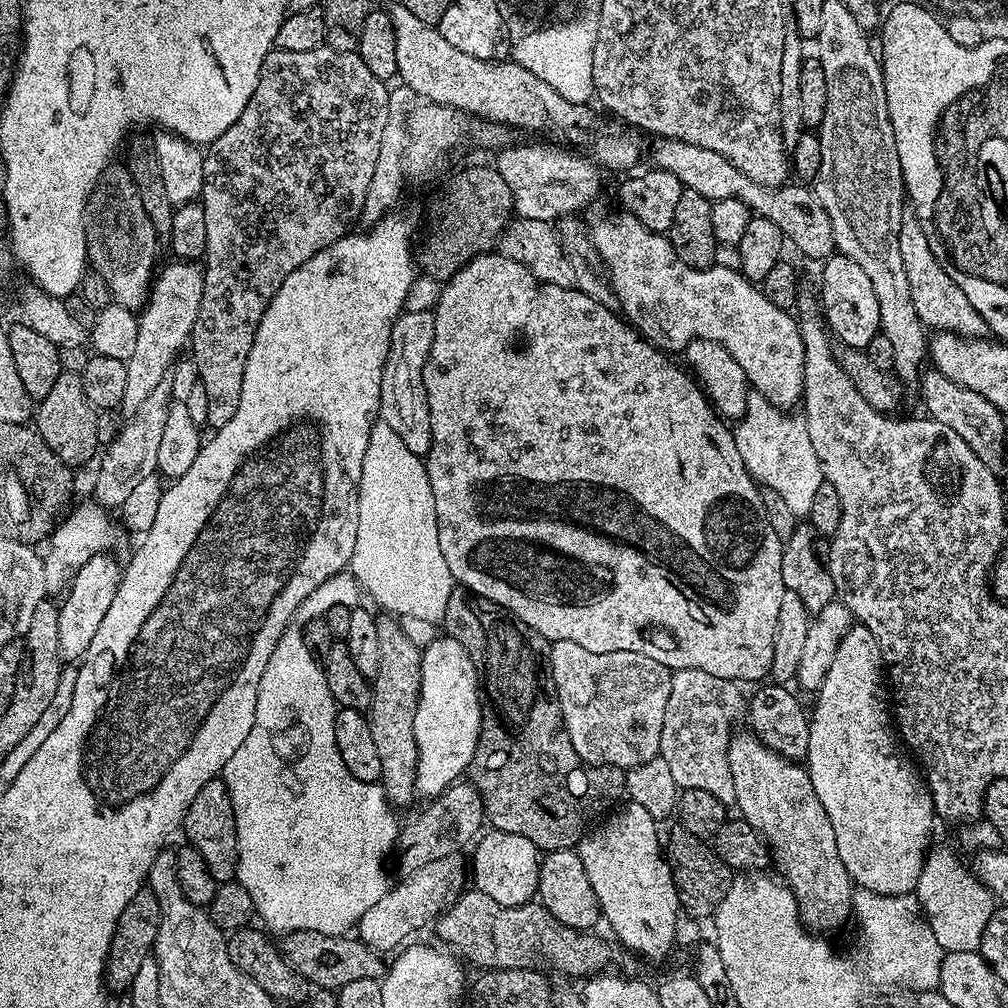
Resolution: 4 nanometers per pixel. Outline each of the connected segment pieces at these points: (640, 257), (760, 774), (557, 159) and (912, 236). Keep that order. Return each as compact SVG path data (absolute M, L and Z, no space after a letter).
M617 210L609 216L604 216L601 220L591 221L590 231L592 233L592 241L598 250L598 254L602 258L606 269L606 275L612 285L613 293L624 309L623 315L634 325L637 332L644 337L645 340L652 341L657 348L667 350L672 354L683 353L684 348L692 340L713 340L722 346L726 346L726 350L730 350L734 362L738 362L738 366L742 366L742 370L746 374L749 385L761 396L764 396L770 403L776 404L780 409L792 410L801 403L804 394L804 343L802 342L802 334L800 333L800 325L797 317L791 311L774 306L774 302L770 302L770 298L766 298L766 294L753 281L747 280L744 273L734 269L713 266L710 268L692 268L686 262L682 262L678 258L678 254L674 250L671 239L667 235L659 232L651 232L646 226L642 226L642 222L638 222L638 218L634 218L629 212Z
M751 734L733 735L728 757L734 774L735 807L740 808L739 815L768 845L771 863L774 868L776 864L779 879L794 894L805 929L824 934L827 928L851 921L854 885L846 866L842 866L838 842L834 842L834 826L830 826L830 818L826 818L826 810L818 802L818 794L814 794L807 767L782 758Z
M546 144L508 147L501 147L495 153L494 166L498 174L506 178L506 186L510 186L512 207L519 218L554 222L562 216L571 216L579 213L579 208L584 207L600 188L601 169L591 159L588 161L568 148L550 148Z
M906 214L902 218L898 246L902 249L902 266L906 266L906 278L910 281L910 298L914 298L914 310L918 310L918 318L924 323L925 329L956 332L959 336L969 338L983 337L989 331L988 321L970 304L970 298L958 290L954 278L946 274L942 262L934 258L926 230L922 230L922 222L915 214Z

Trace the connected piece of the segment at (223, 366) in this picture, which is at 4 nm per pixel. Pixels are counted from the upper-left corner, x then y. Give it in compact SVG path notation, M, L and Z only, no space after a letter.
M327 46L314 50L282 50L276 48L266 54L266 62L262 62L262 70L258 78L258 86L254 86L254 94L250 102L246 102L246 110L213 144L207 145L204 152L202 178L204 185L200 191L199 203L204 205L206 214L206 250L202 257L204 269L204 289L202 290L202 306L198 306L198 318L194 322L190 341L190 360L195 364L199 381L205 387L209 416L207 427L215 430L226 426L230 418L234 418L234 410L238 410L238 402L242 398L242 378L246 374L246 358L250 358L250 346L254 346L254 334L258 334L258 322L262 322L262 314L266 314L266 306L274 298L278 286L286 282L286 277L294 274L302 262L314 258L318 250L326 250L343 236L349 235L348 228L360 220L360 212L366 202L366 194L370 190L370 178L374 178L374 166L378 162L378 146L382 146L382 130L386 130L388 121L387 83L374 78L374 73L362 62L359 52L339 52Z

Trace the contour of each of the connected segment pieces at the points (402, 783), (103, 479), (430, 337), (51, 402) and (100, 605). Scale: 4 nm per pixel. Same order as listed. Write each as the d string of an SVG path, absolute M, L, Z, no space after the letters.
M384 614L377 619L378 628L378 674L371 677L372 705L366 713L378 759L382 761L379 783L384 785L388 803L393 806L408 804L417 799L416 759L418 750L414 742L414 714L420 697L421 649L404 633L399 619Z
M165 382L154 386L152 393L132 413L132 421L117 431L111 444L107 445L104 457L101 455L100 469L96 472L97 504L108 510L116 510L126 502L126 498L133 493L134 486L142 478L156 474L158 468L158 446L161 445L162 434L165 431L165 423L168 408L174 403L174 388L171 383Z
M414 310L413 312L401 312L400 316L394 322L394 326L390 330L390 350L386 354L386 362L382 370L382 390L380 391L380 406L378 409L379 419L386 425L390 426L390 430L394 430L394 434L398 434L398 438L402 438L402 442L415 454L421 458L427 457L430 446L432 445L432 431L430 430L430 406L426 398L426 386L424 385L424 367L426 366L426 358L430 354L430 346L434 346L434 318L435 311L427 312L426 310Z
M61 371L54 382L50 394L38 401L34 412L34 427L39 432L42 442L50 446L50 450L61 462L69 466L84 464L96 450L101 447L95 426L97 409L86 398L86 390L82 390L82 378L78 372Z
M101 554L90 558L75 571L72 589L68 597L59 601L58 607L58 650L61 661L83 661L86 650L90 650L90 641L102 626L102 618L106 618L106 610L110 610L110 602L114 602L114 594L120 588L122 575L121 561L116 561L115 555Z

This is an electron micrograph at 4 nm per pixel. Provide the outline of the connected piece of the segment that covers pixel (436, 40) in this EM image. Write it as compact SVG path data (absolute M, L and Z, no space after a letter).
M398 2L393 3L390 15L398 57L396 76L399 83L409 88L421 101L445 104L465 114L473 112L481 116L481 121L505 126L514 124L528 132L544 132L549 128L560 136L572 136L591 122L588 104L566 102L558 90L546 86L546 82L530 74L526 66L473 58L471 54L450 46L450 42L442 38L437 25L422 22L422 18L417 18Z

